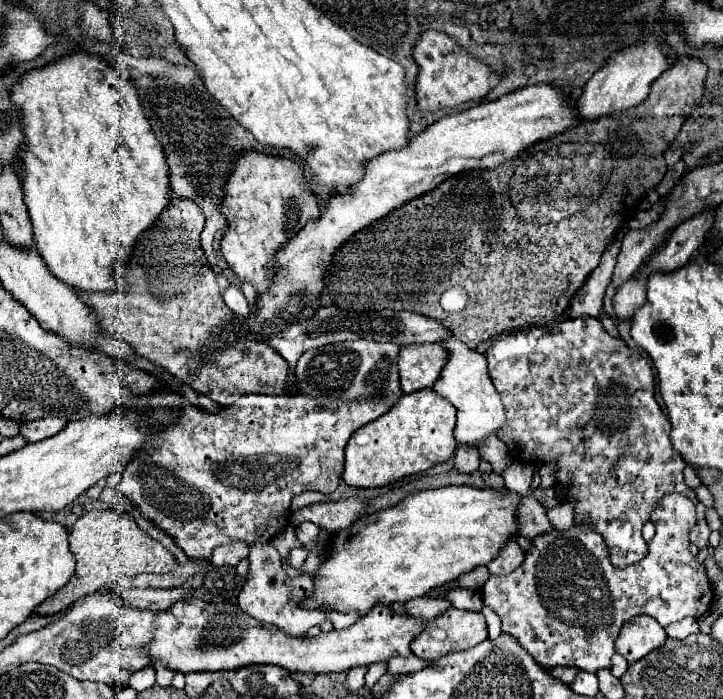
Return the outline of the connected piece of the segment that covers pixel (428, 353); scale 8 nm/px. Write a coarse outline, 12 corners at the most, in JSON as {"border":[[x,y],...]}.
{"border":[[439,343],[399,347],[403,393],[433,387],[447,361]]}

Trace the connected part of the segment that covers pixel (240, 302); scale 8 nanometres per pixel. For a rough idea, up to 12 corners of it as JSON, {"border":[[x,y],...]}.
{"border":[[229,285],[221,295],[235,315],[251,313],[239,287]]}

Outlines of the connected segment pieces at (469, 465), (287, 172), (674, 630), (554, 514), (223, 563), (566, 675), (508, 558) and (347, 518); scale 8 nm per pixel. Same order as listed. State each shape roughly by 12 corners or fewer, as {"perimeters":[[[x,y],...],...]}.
{"perimeters":[[[461,445],[455,453],[455,469],[477,471],[477,449]],[[259,151],[223,187],[221,251],[263,293],[321,213],[301,163]],[[687,617],[667,625],[669,637],[685,639],[699,633],[697,619]],[[561,503],[549,511],[553,527],[573,525],[573,505]],[[247,543],[217,547],[211,567],[237,567],[247,559]],[[553,667],[555,675],[563,683],[569,683],[577,675],[573,667]],[[517,541],[497,555],[487,569],[493,575],[515,571],[525,559]],[[363,499],[309,505],[293,511],[291,525],[311,521],[327,531],[353,525]]]}

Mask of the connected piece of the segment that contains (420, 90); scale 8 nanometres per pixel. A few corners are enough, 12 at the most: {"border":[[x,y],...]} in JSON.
{"border":[[455,39],[413,47],[419,111],[479,101],[501,81]]}

